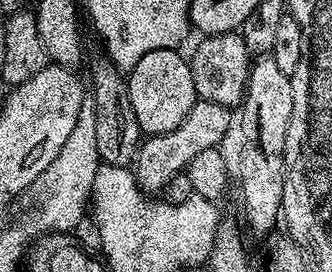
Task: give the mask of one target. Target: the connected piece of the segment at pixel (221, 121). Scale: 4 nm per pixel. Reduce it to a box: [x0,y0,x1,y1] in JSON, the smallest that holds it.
[134,111,234,193]

